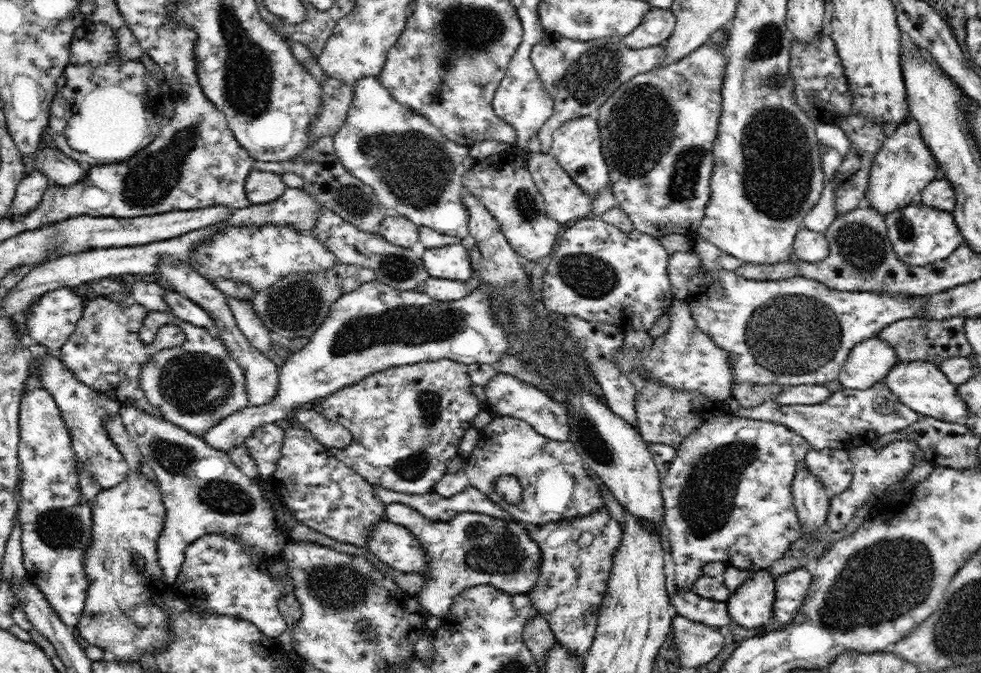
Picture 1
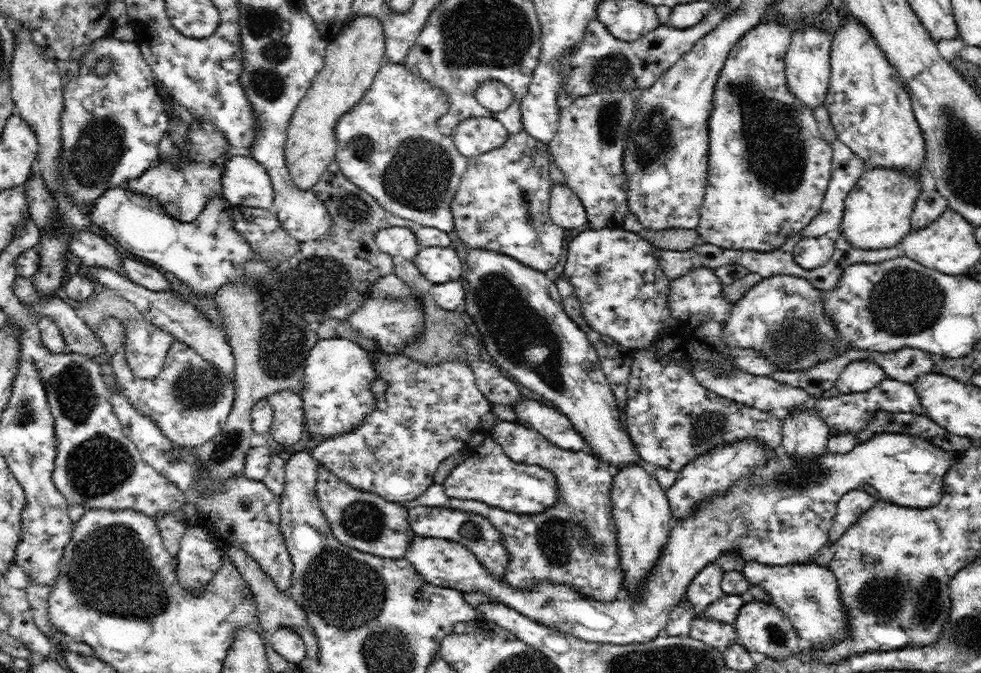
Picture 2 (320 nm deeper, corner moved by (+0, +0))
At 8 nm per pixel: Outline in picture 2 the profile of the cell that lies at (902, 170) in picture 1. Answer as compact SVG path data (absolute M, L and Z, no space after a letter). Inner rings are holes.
M867 168L846 195L841 228L843 237L862 250L892 248L902 242L911 227L911 216L922 191L920 174L895 168Z

